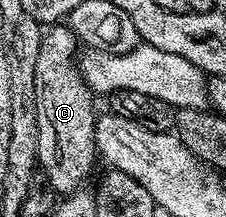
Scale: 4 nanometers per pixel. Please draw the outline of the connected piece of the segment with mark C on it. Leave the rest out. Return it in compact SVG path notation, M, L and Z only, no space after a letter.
M55 23L44 32L41 51L37 51L37 75L35 76L35 98L37 99L37 143L39 144L39 169L49 175L56 194L66 195L80 188L91 171L91 164L97 161L95 148L96 98L83 77L77 58L81 53L81 42L74 30L63 23Z

